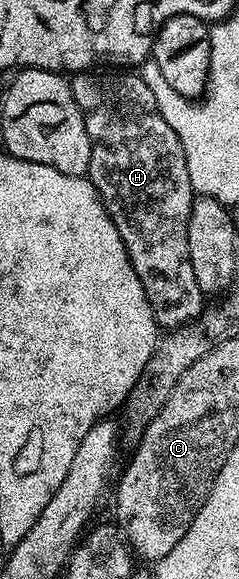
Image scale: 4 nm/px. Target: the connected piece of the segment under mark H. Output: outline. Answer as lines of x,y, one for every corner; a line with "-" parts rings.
130,70
94,71
75,72
69,77
70,89
80,106
86,133
90,139
90,170
88,179
93,182
94,189
98,191
98,196
102,199
102,204
106,207
106,213
112,218
116,230
120,230
120,238
124,242
124,246
128,250
128,258
144,286
144,294
152,306
152,314
154,315
155,322
158,323
159,329
173,330
182,328
193,321
197,321
204,311
204,303
202,304
204,293
202,293
200,286
196,282
196,274
192,271
192,258
188,252
188,218
196,199
196,193
188,174
188,162
184,158
184,146
180,146
180,138
176,138
176,130
172,130
172,126
168,126
168,122
164,122
164,118
156,106
156,98
152,98
152,90
148,90
148,86
143,82
141,75
134,73
133,76
130,73
133,71

